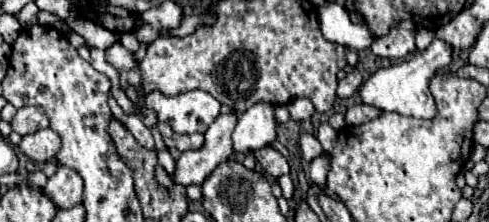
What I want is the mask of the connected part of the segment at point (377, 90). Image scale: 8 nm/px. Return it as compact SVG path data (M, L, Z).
M433 38L431 46L423 52L419 52L415 58L411 58L409 62L401 62L389 68L379 68L373 76L369 76L365 80L365 84L361 86L361 100L365 104L371 104L379 110L389 110L389 112L399 112L405 116L415 116L415 118L433 118L435 116L435 100L431 98L429 92L429 80L435 76L437 70L447 68L453 60L451 54L451 46L441 40L441 38Z

